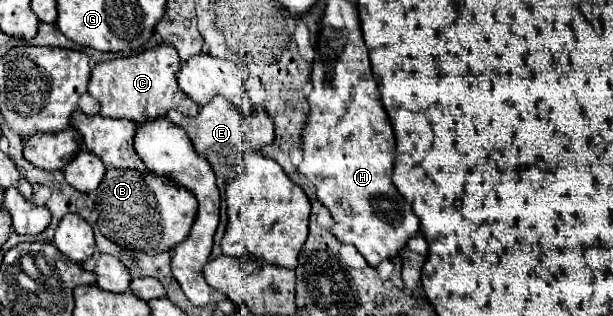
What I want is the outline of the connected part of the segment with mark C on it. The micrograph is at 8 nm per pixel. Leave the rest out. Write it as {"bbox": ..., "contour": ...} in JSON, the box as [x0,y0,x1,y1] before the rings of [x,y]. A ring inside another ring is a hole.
{"bbox":[88,44,200,124],"contour":[[[162,44],[136,56],[96,64],[88,82],[88,92],[98,100],[100,114],[108,118],[126,118],[136,124],[144,124],[148,120],[164,118],[168,110],[178,110],[184,116],[196,116],[200,108],[178,88],[178,70],[180,58],[176,48]]]}

